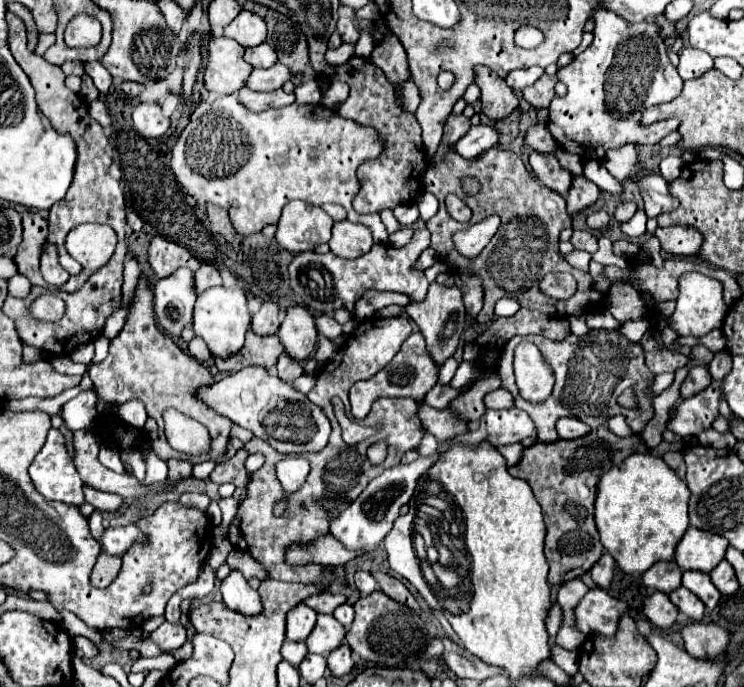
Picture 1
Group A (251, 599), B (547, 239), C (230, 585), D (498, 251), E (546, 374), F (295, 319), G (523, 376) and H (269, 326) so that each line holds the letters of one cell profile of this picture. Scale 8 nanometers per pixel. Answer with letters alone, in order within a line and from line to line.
A C
B D
E G
F
H

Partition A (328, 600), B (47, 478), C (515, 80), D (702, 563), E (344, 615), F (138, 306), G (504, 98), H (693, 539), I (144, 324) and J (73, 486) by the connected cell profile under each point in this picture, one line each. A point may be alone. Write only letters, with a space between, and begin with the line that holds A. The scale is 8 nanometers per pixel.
A
B J
C
D H
E
F I
G

